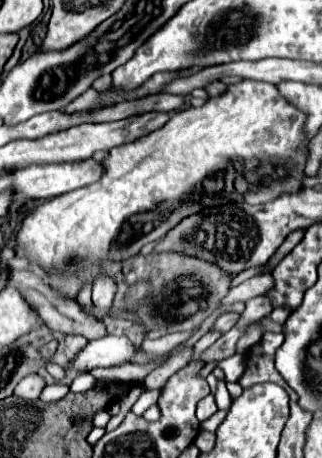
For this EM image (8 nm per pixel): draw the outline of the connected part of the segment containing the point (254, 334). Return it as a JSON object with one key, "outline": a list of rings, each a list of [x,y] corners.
{"outline":[[[257,323],[252,324],[248,331],[246,332],[246,335],[238,341],[236,350],[237,353],[244,354],[250,347],[252,347],[254,344],[258,343],[260,339],[262,338],[262,331],[260,331],[260,328],[258,327]]]}

